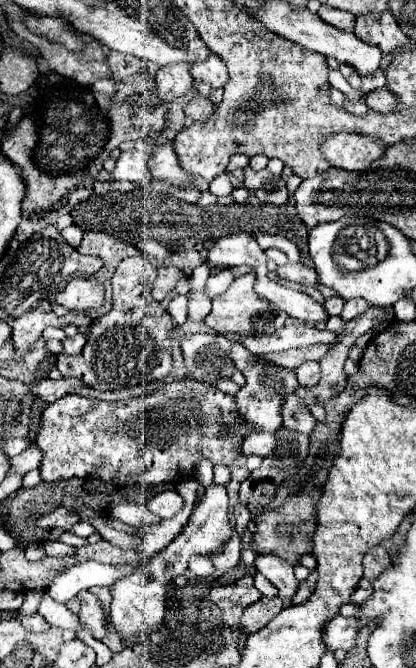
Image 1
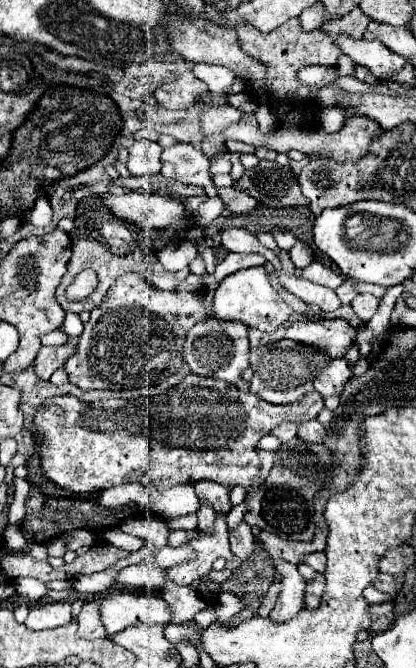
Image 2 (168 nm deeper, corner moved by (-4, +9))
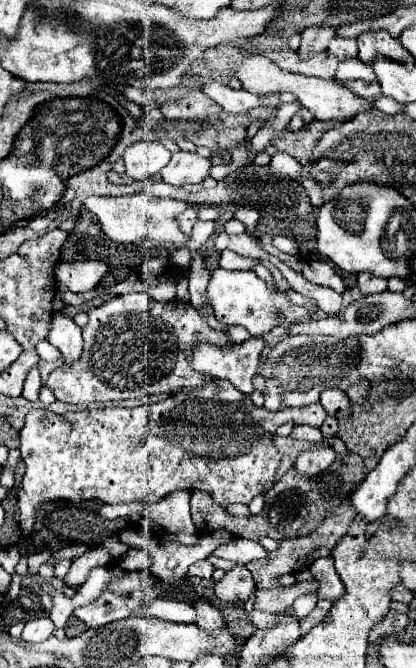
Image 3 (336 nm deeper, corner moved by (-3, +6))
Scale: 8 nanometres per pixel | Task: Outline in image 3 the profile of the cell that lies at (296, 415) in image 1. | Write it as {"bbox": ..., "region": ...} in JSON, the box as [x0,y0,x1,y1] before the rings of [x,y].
{"bbox":[296,448,336,478],"region":[[[308,448],[304,450],[296,460],[296,470],[308,478],[316,478],[324,470],[330,468],[330,464],[336,460],[336,452],[332,448]]]}

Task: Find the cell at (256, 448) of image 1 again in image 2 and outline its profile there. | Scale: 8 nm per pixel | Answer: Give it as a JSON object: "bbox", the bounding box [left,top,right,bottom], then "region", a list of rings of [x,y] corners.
{"bbox":[271,423,297,443],"region":[[[281,423],[279,427],[275,427],[271,431],[271,435],[275,435],[279,441],[287,443],[289,439],[293,439],[297,435],[297,423]]]}

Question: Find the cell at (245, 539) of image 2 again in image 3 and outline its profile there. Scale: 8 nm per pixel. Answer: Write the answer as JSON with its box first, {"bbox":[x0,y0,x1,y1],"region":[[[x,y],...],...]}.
{"bbox":[214,566,256,604],"region":[[[236,566],[232,568],[230,572],[226,572],[224,580],[216,582],[214,584],[214,592],[216,596],[226,602],[226,604],[244,604],[248,602],[248,598],[252,596],[256,584],[254,584],[254,578],[252,574],[248,572],[246,566]]]}

